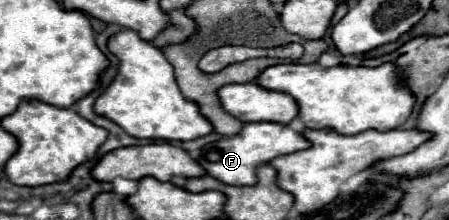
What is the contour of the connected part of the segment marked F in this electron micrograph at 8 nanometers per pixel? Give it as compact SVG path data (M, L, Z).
M250 122L242 128L238 136L232 138L222 138L214 144L204 146L202 150L192 152L192 156L206 168L206 172L214 178L218 178L224 184L234 184L234 186L250 186L258 182L256 170L262 164L268 164L270 160L292 154L298 150L310 148L310 142L296 130L292 130L286 124L276 124L276 122Z

